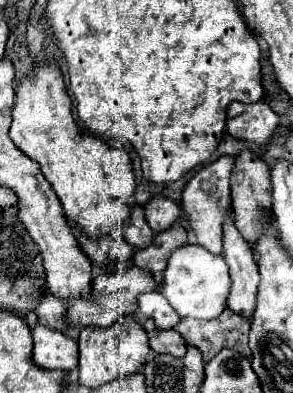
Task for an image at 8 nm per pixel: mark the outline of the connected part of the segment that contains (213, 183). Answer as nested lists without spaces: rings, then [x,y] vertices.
[[[221,156],[215,162],[205,164],[183,188],[181,194],[181,208],[187,214],[187,222],[191,232],[197,238],[197,244],[205,246],[213,254],[223,254],[223,234],[221,234],[221,222],[227,214],[227,208],[231,206],[231,188],[229,188],[229,174],[233,170],[233,158]]]

